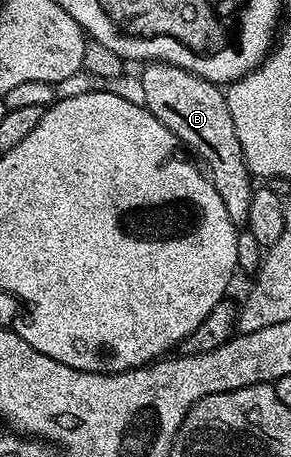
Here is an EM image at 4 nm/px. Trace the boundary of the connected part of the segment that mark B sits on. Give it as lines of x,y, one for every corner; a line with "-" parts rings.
150,62
139,75
146,96
145,109
150,110
176,136
182,147
190,146
198,154
196,157
203,163
213,187
223,199
227,216
231,216
233,222
244,224
251,209
255,182
243,160
239,136
235,136
231,112
227,112
224,89
216,82
208,82
166,62

